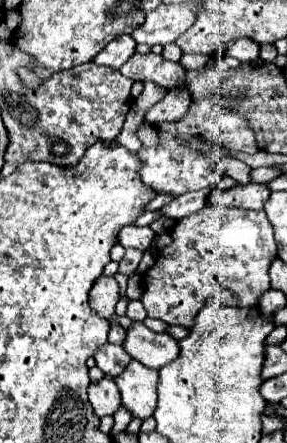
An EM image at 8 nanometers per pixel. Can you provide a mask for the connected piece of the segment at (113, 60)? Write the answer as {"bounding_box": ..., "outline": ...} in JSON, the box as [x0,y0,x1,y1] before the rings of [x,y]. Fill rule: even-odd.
{"bounding_box":[95,35,137,69],"outline":[[[119,35],[95,57],[95,63],[107,65],[111,69],[119,69],[135,53],[135,47],[137,43],[133,41],[131,35]]]}

